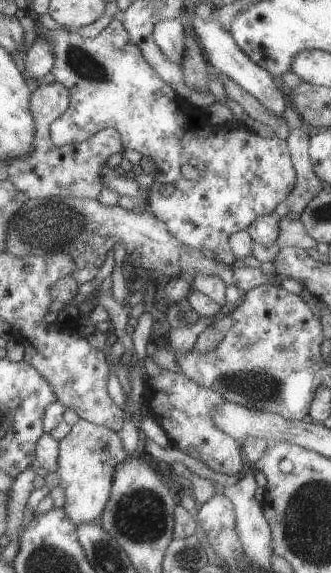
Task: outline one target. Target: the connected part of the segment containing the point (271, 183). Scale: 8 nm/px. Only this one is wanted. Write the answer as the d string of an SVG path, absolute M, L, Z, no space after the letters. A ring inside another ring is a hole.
M116 19L108 22L106 28L94 38L84 38L80 33L62 28L47 30L45 37L51 43L54 54L54 65L50 73L69 96L69 106L49 125L52 145L58 147L81 143L97 131L112 128L120 136L123 149L135 150L142 156L148 156L156 164L154 182L147 190L148 211L165 225L168 233L180 245L200 252L212 251L215 260L221 264L236 265L228 238L233 233L246 231L257 217L273 214L276 206L287 200L295 184L296 176L287 142L277 137L260 138L250 128L237 122L228 126L210 124L204 112L188 108L182 99L178 100L180 97L177 93L143 60L141 51ZM190 158L198 160L204 167L202 176L197 180L186 180L180 172L180 167ZM162 184L171 184L174 192L169 196L162 196L159 192Z

